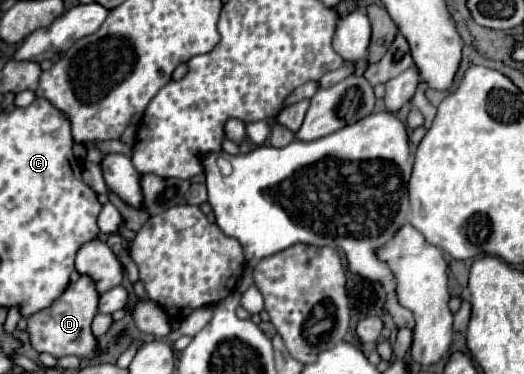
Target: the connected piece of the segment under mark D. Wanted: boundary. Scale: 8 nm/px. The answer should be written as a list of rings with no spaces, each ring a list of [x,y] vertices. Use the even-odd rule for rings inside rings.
[[[80,276],[80,280],[76,284],[70,284],[68,290],[58,300],[54,300],[48,308],[28,318],[28,334],[32,348],[36,352],[48,352],[56,358],[72,356],[72,354],[90,356],[96,346],[96,338],[90,332],[90,322],[96,312],[98,312],[96,286],[88,276]]]

